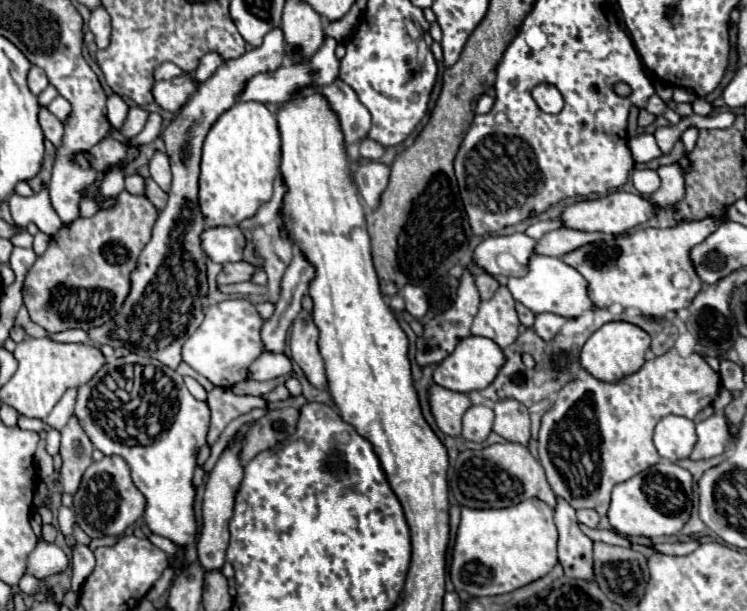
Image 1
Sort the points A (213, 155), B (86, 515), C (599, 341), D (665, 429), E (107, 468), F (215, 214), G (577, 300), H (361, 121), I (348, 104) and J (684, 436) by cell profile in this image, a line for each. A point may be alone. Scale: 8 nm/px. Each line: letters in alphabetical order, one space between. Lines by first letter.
A F
B E
C
D J
G
H I

